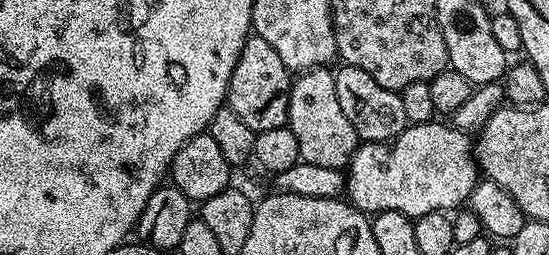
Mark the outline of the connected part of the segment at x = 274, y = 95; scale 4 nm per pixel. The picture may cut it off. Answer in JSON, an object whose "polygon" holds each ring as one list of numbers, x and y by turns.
{"polygon":[[251,34,244,42,244,50,232,70,226,104,236,110,236,115,256,134,264,130,285,128,291,83,292,70,284,66,280,54,276,54,276,50,272,50,264,38]]}

